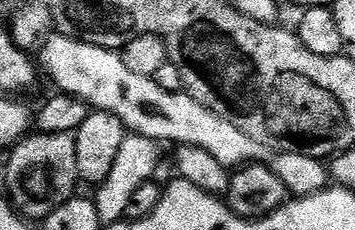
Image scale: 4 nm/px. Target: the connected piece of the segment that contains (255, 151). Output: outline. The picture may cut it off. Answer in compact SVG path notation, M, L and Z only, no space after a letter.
M62 35L48 36L37 53L37 65L51 76L58 92L79 97L92 110L112 113L123 124L123 128L137 136L147 137L158 143L172 141L172 146L192 145L209 151L217 163L228 167L269 163L271 169L285 183L288 194L308 197L310 193L320 193L328 188L329 169L318 157L300 153L276 153L275 150L249 139L245 131L237 131L233 123L225 123L221 115L213 115L209 107L201 107L197 99L188 93L161 91L154 77L136 75L125 67L122 56L114 49L102 49L84 41Z

